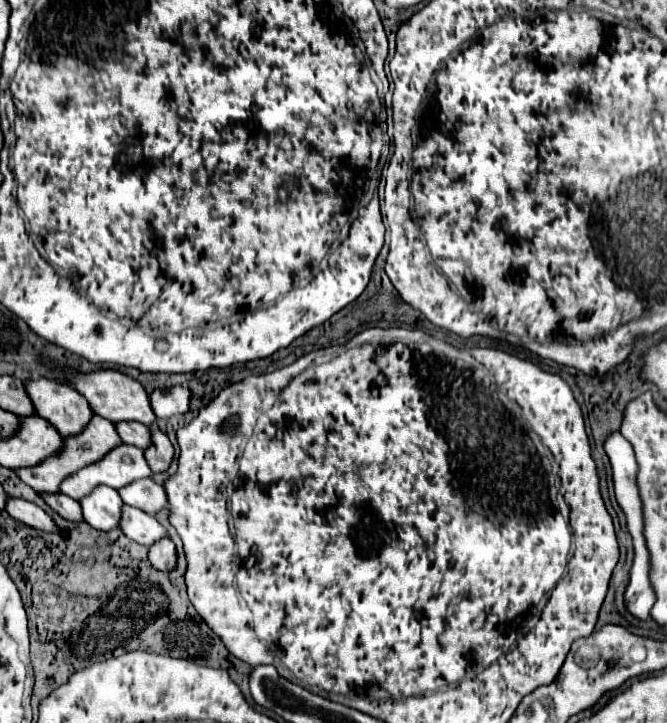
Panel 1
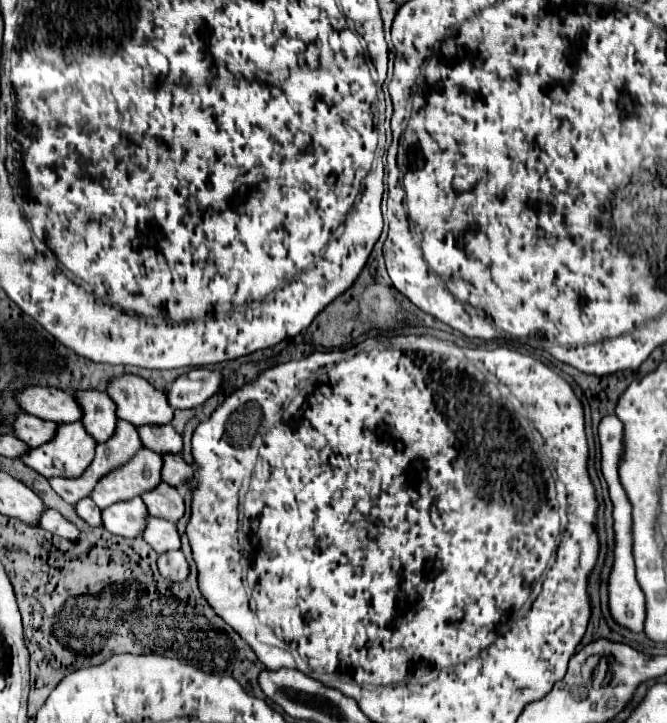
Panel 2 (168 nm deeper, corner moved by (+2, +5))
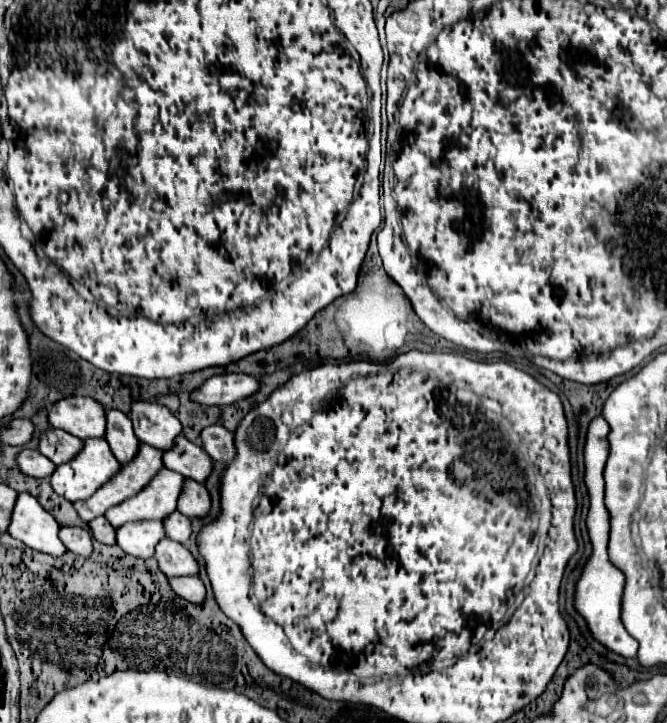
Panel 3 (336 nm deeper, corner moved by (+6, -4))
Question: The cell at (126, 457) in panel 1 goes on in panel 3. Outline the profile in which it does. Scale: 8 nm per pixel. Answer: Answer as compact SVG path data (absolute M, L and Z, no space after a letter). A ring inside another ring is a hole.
M164 468L160 474L152 476L140 494L126 498L120 502L120 506L112 506L112 510L108 510L104 516L114 528L132 520L162 520L176 508L176 498L182 490L182 482L184 478L178 472Z

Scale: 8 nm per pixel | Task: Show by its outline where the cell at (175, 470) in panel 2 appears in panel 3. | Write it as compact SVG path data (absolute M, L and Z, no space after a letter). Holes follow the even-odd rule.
M184 480L184 490L178 498L178 510L186 516L198 516L204 518L210 510L210 496L204 484L196 480Z

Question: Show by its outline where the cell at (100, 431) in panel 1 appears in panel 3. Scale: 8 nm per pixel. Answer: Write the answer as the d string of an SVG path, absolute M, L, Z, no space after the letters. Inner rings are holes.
M140 444L140 452L136 452L136 458L132 462L126 462L120 466L120 474L112 478L112 482L100 486L92 498L84 502L74 502L76 512L84 522L94 520L96 516L102 516L110 506L124 502L126 498L134 496L140 488L148 484L148 480L162 468L162 450L156 450L154 446Z

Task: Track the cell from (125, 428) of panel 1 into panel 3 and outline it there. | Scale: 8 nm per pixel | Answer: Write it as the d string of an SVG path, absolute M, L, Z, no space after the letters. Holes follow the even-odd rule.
M180 436L172 450L164 450L164 466L196 482L204 482L212 470L212 460L200 446Z

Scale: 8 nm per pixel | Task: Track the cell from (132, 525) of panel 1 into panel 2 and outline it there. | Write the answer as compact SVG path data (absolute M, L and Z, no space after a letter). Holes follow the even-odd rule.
M148 517L148 525L142 537L158 555L172 549L180 549L180 535L176 531L176 525L158 517Z

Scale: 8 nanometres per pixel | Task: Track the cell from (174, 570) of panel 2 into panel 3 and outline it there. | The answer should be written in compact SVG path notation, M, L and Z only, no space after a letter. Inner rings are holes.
M180 576L180 578L168 578L172 590L182 596L184 600L190 600L190 602L202 602L204 596L206 596L206 590L204 590L204 584L200 582L200 578L192 578L192 576Z

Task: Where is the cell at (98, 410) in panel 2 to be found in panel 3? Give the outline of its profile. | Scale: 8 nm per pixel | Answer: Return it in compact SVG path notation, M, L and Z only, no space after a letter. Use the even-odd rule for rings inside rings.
M108 410L106 418L108 434L104 434L104 440L108 442L112 454L118 462L130 462L138 450L138 438L134 436L130 418L120 410Z

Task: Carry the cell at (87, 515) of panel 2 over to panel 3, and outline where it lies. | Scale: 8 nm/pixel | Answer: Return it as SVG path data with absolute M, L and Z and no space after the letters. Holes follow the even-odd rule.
M94 518L88 522L92 536L102 544L114 544L114 526L106 518Z

